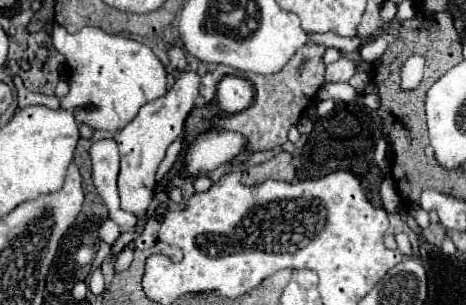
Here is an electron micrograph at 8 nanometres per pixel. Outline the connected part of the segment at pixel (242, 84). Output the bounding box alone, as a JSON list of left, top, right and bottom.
[216,76,254,114]

